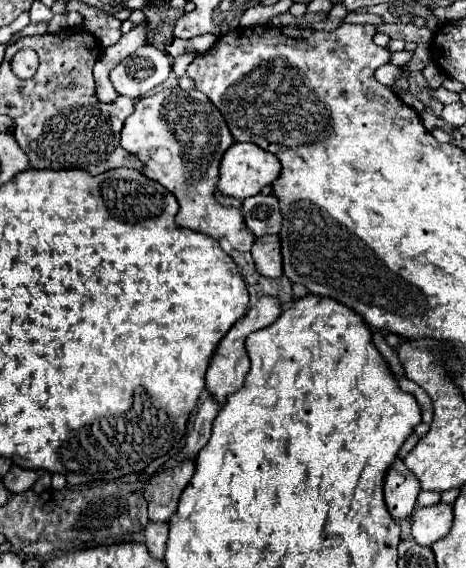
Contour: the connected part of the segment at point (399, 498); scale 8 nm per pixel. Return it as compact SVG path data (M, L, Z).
M396 459L384 481L384 495L390 515L396 521L410 519L420 491L420 481L414 477L414 473L410 473L406 465Z

